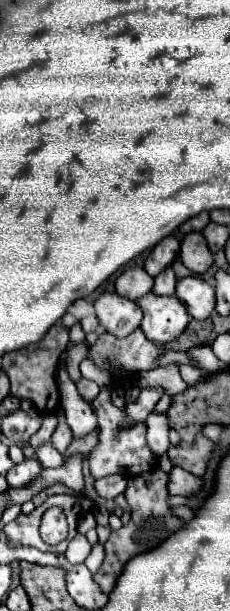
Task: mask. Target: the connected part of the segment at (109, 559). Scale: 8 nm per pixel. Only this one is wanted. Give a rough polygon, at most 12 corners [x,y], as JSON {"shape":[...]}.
{"shape":[[169,475],[131,477],[131,521],[105,543],[95,581],[111,593],[129,559],[153,549],[185,521],[169,511]]}

